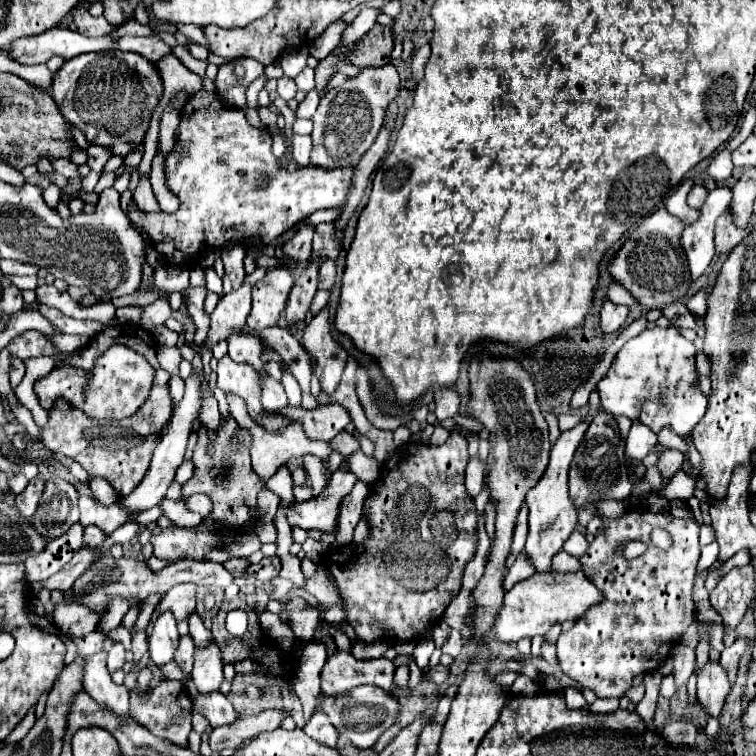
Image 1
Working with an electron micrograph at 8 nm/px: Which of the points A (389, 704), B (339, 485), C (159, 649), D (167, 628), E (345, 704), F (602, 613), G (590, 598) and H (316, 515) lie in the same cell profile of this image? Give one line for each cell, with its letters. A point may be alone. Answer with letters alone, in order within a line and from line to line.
A E
B H
C D
F
G

